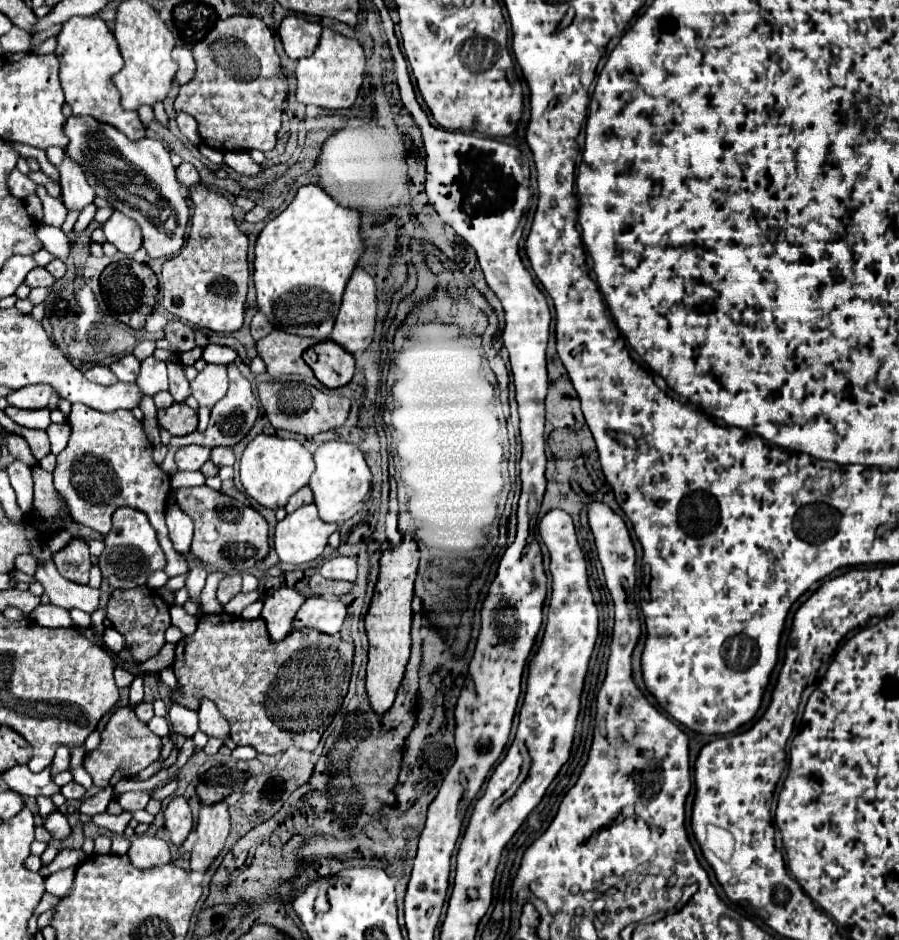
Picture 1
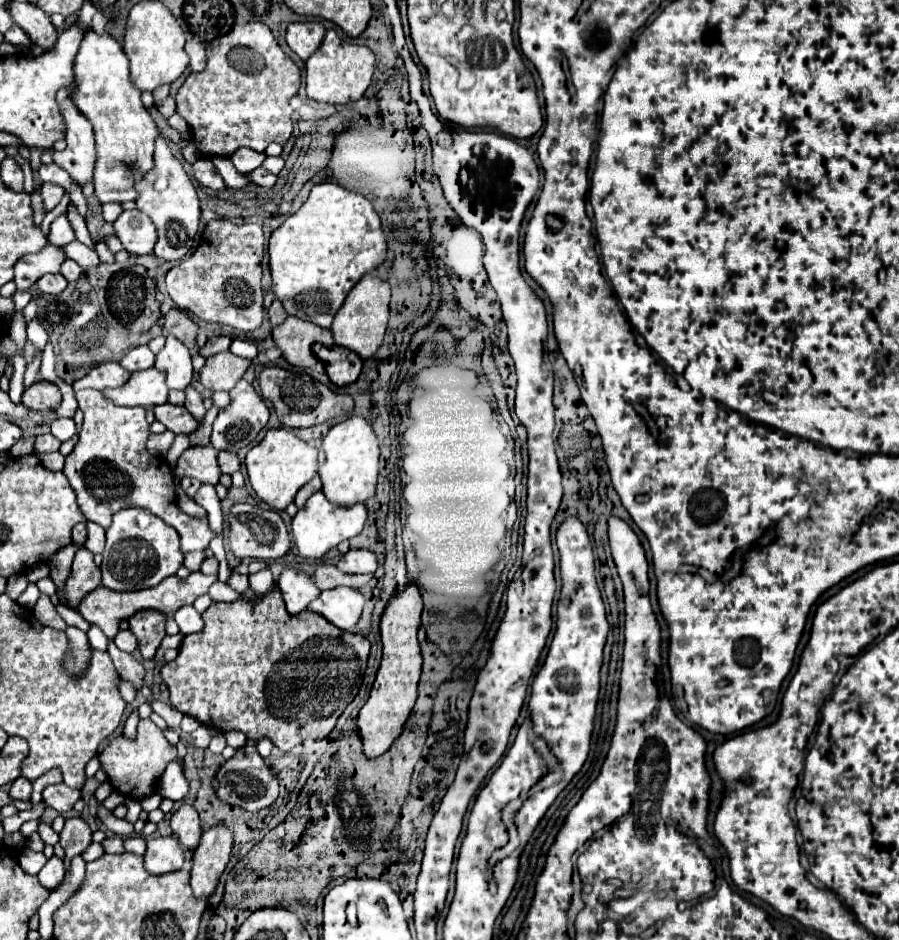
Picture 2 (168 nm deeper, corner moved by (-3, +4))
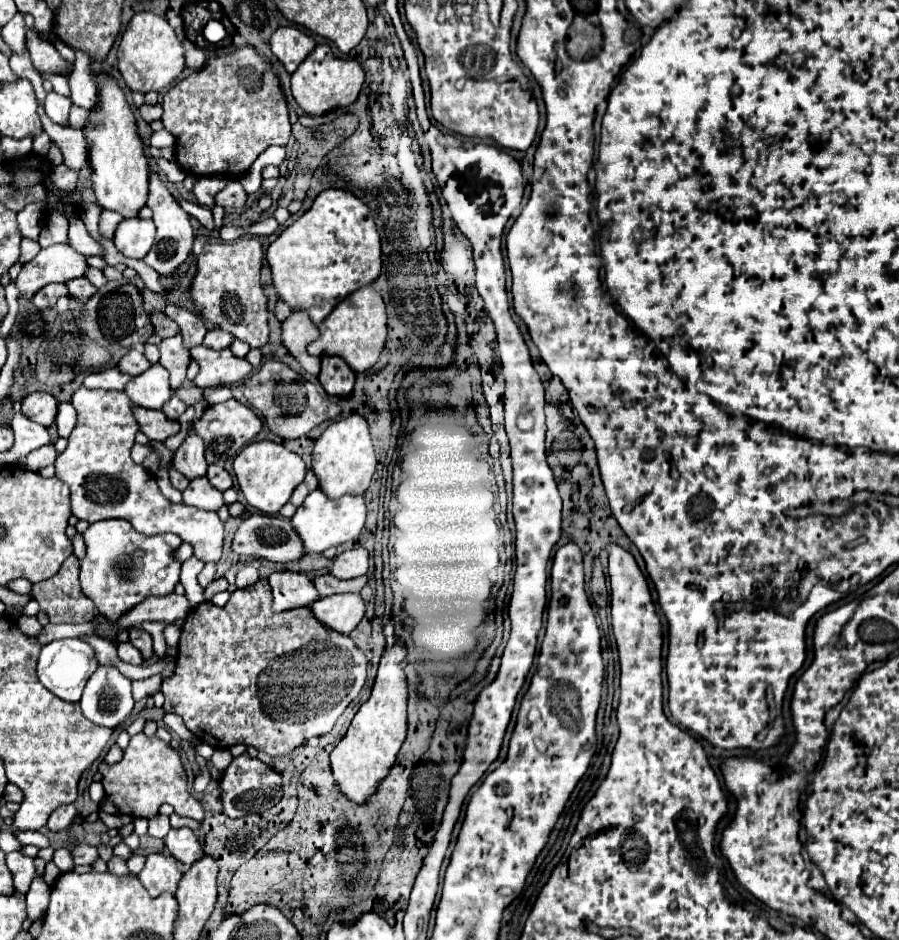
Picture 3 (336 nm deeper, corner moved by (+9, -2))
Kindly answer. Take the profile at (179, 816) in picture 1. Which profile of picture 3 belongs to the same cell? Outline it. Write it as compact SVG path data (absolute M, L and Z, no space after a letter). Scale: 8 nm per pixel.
M172 828L164 838L164 842L166 842L166 850L186 866L192 866L204 856L200 842L190 828L180 828L180 830Z

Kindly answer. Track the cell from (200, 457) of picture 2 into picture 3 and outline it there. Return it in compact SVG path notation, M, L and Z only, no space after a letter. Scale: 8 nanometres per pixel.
M196 478L184 490L184 504L196 506L200 510L218 512L224 506L224 498L222 498L222 492L212 488L206 478Z

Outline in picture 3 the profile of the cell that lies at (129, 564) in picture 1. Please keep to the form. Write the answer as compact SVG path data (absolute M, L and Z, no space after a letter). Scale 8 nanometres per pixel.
M100 520L90 524L84 532L86 556L80 560L80 588L96 604L98 614L108 620L118 620L144 598L168 596L180 580L180 566L174 552L180 548L182 538L176 534L142 536L130 522Z

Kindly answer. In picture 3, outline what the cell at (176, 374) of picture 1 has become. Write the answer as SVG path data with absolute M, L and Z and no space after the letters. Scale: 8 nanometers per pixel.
M190 430L190 436L174 452L174 468L184 474L186 480L206 476L208 462L204 458L204 442L196 436L194 430Z

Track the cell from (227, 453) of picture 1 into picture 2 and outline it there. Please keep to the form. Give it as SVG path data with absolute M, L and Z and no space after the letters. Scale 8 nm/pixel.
M218 452L218 464L224 474L234 474L236 470L240 470L238 456L232 452Z

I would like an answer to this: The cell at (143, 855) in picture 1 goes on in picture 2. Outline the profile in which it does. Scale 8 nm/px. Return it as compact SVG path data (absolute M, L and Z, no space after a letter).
M154 836L148 840L144 852L144 868L152 874L166 874L180 870L184 864L184 850L174 836Z

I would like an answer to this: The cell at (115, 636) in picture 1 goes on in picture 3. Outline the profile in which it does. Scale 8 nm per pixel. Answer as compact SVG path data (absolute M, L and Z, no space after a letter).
M118 644L118 656L120 656L120 660L130 662L130 664L142 664L144 662L140 650L136 650L132 644Z

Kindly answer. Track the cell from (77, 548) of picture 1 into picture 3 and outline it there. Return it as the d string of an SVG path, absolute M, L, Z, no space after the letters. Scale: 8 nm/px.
M72 554L64 560L60 572L32 586L32 596L52 624L90 622L96 618L96 606L80 590L78 558Z

